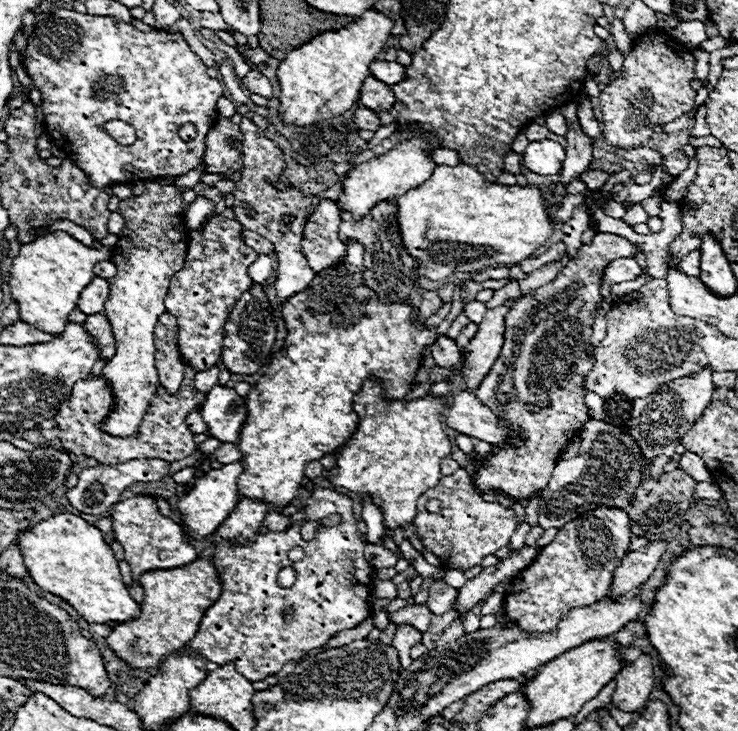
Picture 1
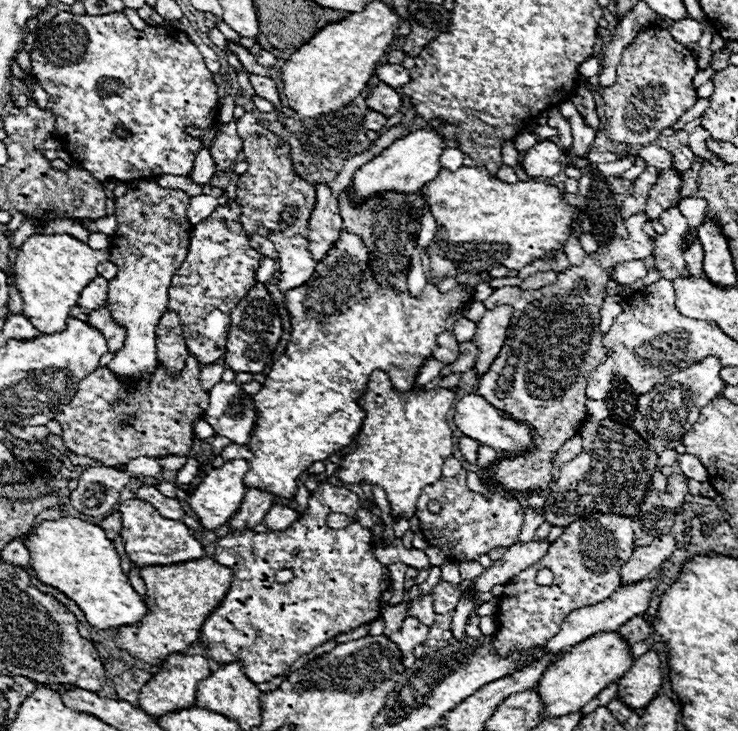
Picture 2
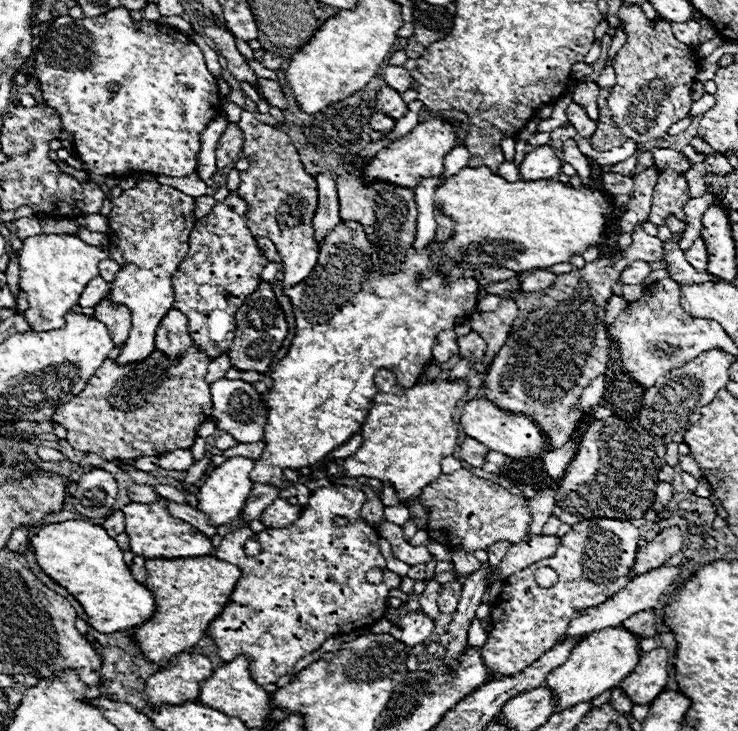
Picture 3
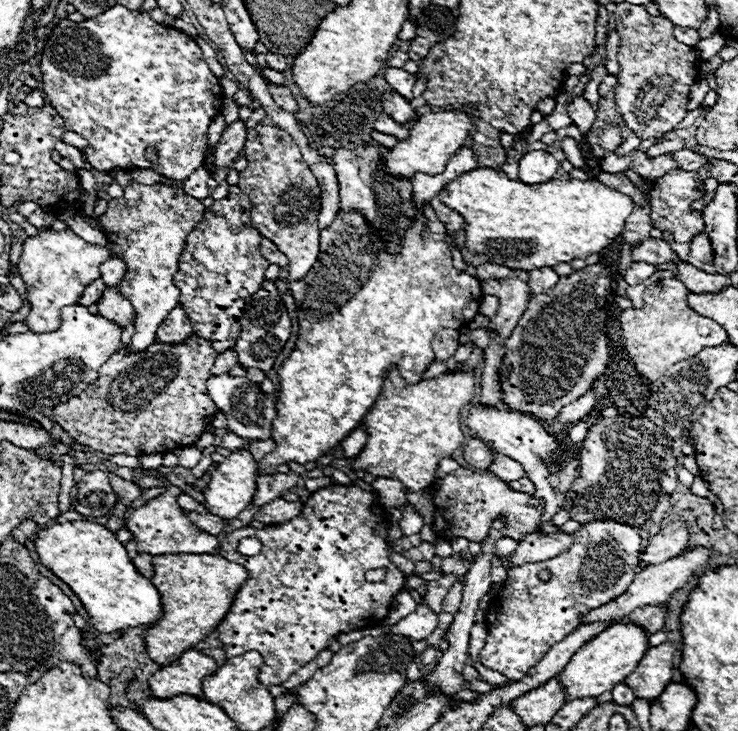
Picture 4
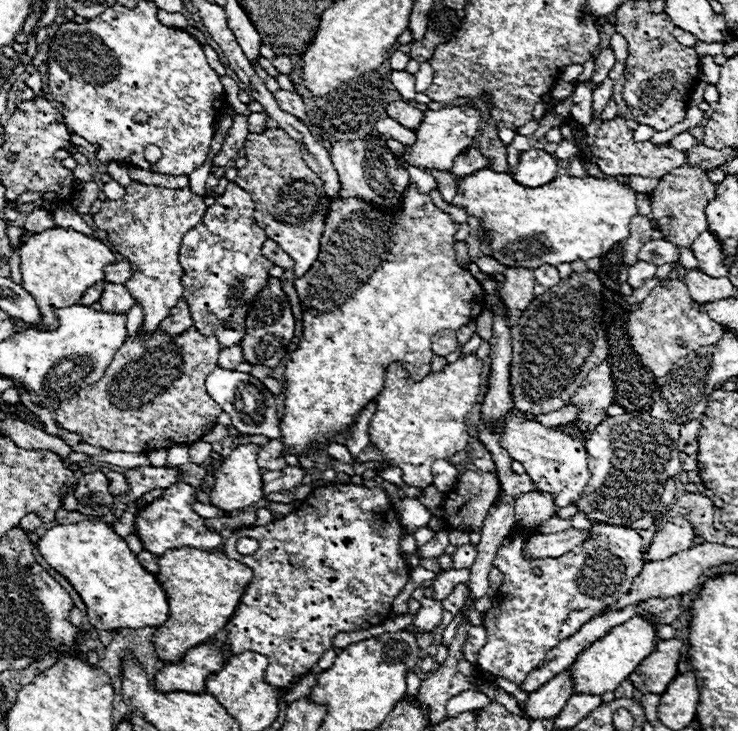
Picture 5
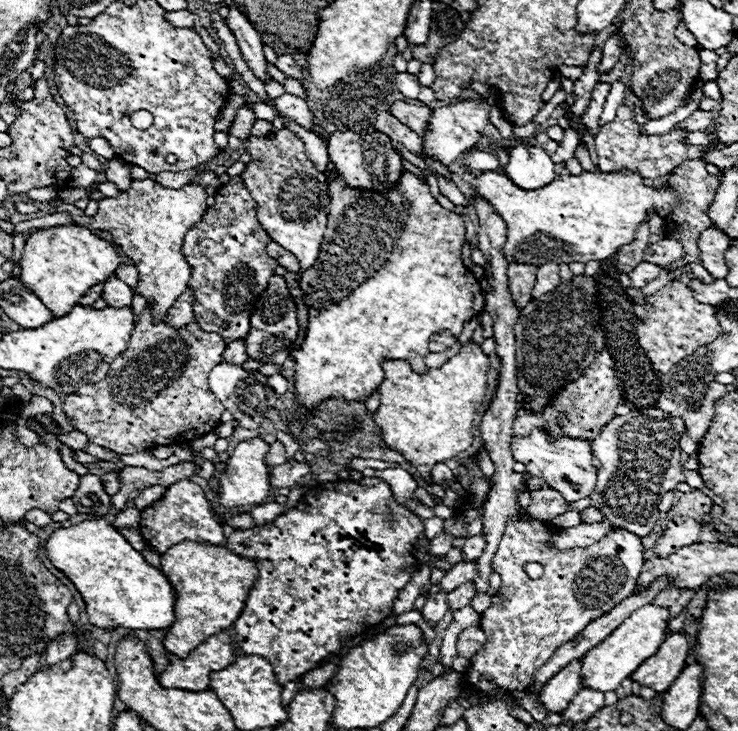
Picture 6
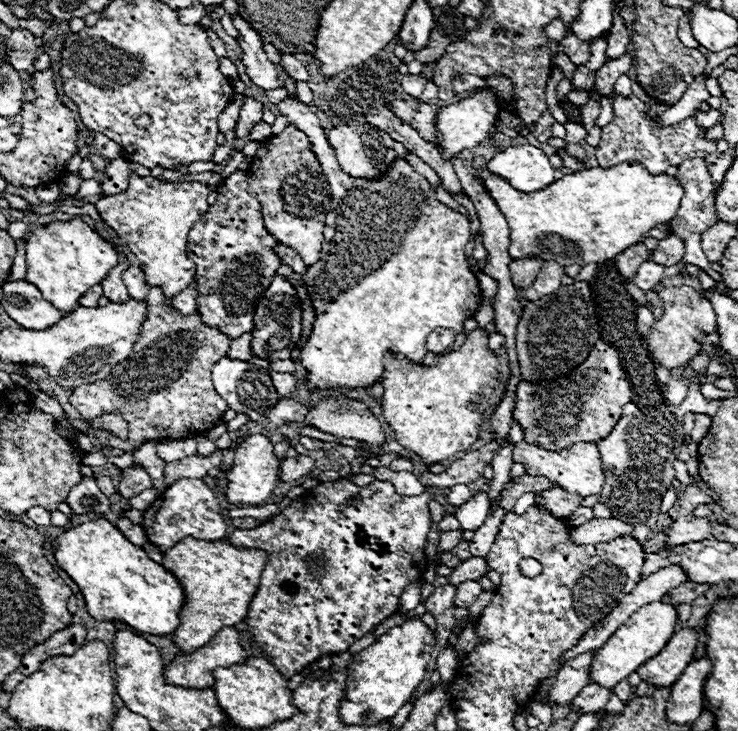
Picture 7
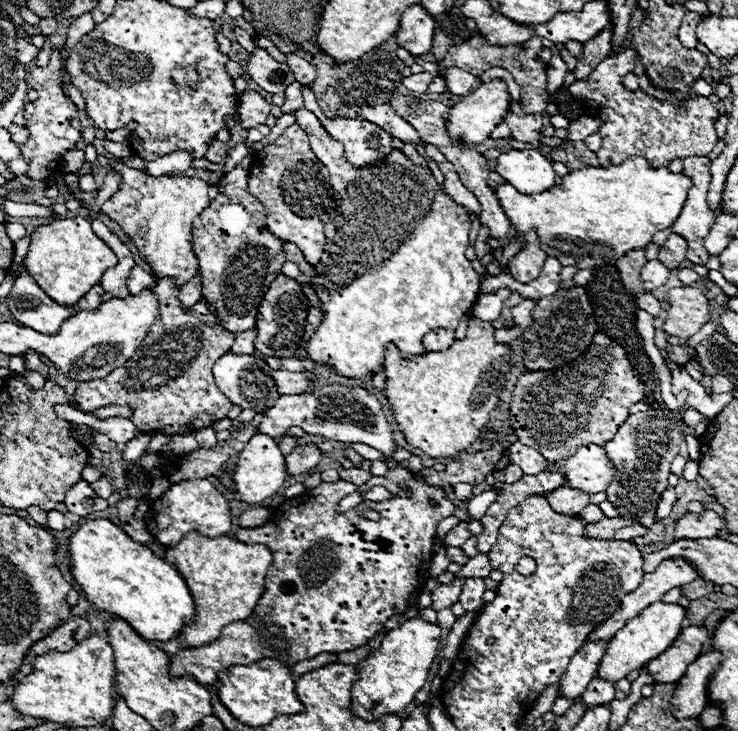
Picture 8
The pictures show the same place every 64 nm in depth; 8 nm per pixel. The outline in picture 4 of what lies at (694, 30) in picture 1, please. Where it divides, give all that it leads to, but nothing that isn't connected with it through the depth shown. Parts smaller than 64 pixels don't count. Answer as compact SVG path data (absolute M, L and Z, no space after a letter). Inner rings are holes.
M674 28L674 38L686 46L696 46L700 40L698 32L692 32L688 28Z

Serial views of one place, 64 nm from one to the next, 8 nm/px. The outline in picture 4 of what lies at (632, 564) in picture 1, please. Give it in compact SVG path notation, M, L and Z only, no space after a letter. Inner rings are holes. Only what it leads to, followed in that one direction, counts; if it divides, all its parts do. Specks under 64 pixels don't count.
M676 520L666 524L656 536L650 538L646 550L640 554L640 568L646 564L658 564L672 556L678 556L688 548L688 528L684 522Z

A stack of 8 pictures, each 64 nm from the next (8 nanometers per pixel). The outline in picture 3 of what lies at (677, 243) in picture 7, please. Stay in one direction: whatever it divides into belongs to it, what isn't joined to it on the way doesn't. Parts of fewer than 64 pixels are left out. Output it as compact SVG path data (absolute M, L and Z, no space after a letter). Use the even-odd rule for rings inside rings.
M640 232L640 242L632 242L632 246L626 252L620 252L614 258L602 256L596 262L588 262L584 268L576 268L568 274L560 274L558 280L542 292L516 294L516 304L520 308L520 314L510 330L506 344L496 354L490 366L490 372L484 378L486 398L492 404L500 406L502 410L526 414L532 420L536 420L542 432L550 438L550 446L548 446L550 452L556 448L562 448L582 420L582 414L572 412L572 406L582 396L584 388L590 386L590 382L598 374L604 374L608 366L608 338L606 338L604 316L606 316L606 302L612 296L614 282L618 280L626 264L634 260L656 262L662 258L664 258L664 242L656 236L648 236L646 232Z

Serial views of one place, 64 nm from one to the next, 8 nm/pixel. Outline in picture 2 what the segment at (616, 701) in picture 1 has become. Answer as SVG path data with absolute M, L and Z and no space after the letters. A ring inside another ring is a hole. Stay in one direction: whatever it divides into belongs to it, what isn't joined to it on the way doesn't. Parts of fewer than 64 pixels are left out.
M650 650L636 658L636 664L616 682L618 698L632 710L646 708L646 704L656 698L662 680L664 676L660 668L660 654Z

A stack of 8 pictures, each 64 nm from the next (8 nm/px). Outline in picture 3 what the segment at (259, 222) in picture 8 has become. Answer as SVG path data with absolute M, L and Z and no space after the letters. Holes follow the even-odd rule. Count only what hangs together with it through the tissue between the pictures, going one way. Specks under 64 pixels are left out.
M236 190L230 192L226 200L216 202L214 208L200 218L190 232L188 254L172 276L172 286L176 292L174 308L184 312L192 340L212 358L228 352L236 330L236 312L248 294L258 288L260 274L268 264L258 250L256 238L246 226L246 212L248 204Z

